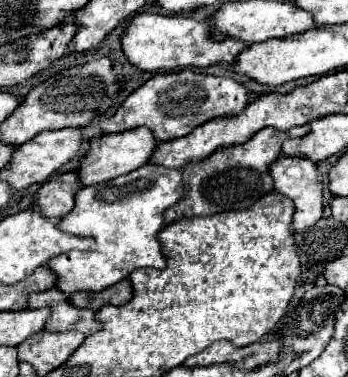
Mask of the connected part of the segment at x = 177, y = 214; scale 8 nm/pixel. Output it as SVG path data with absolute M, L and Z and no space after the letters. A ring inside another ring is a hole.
M303 125L299 129L297 131L295 129L293 131L277 131L275 127L263 127L243 145L221 147L211 157L203 159L201 163L185 165L181 169L185 197L181 197L179 203L171 205L171 209L165 211L165 215L163 215L165 223L173 223L183 217L207 217L207 215L215 215L221 211L247 209L257 199L271 193L273 181L269 175L269 165L281 155L283 141L287 141L289 137L309 133L309 125Z

